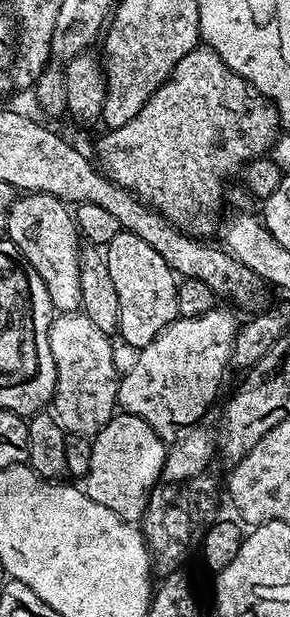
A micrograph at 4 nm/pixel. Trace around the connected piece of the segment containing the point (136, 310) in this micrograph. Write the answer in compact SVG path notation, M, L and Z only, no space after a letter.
M121 230L106 246L106 255L110 278L114 278L114 290L118 294L119 339L124 339L133 350L141 350L180 316L180 303L176 297L178 277L166 258L133 232Z

